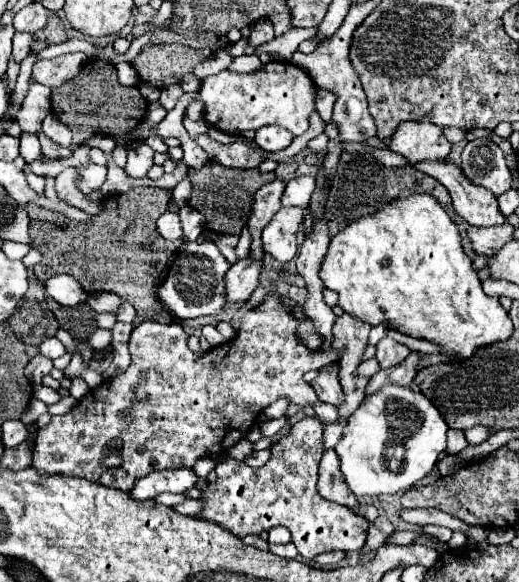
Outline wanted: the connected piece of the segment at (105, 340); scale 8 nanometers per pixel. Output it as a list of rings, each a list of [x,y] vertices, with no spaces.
[[[99,329],[89,337],[89,343],[93,349],[105,349],[111,345],[111,335],[113,335],[111,329]]]

